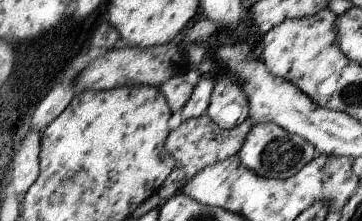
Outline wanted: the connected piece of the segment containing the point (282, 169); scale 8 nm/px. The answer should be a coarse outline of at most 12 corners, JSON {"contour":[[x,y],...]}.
{"contour":[[278,124],[254,125],[237,157],[288,179],[317,149]]}

